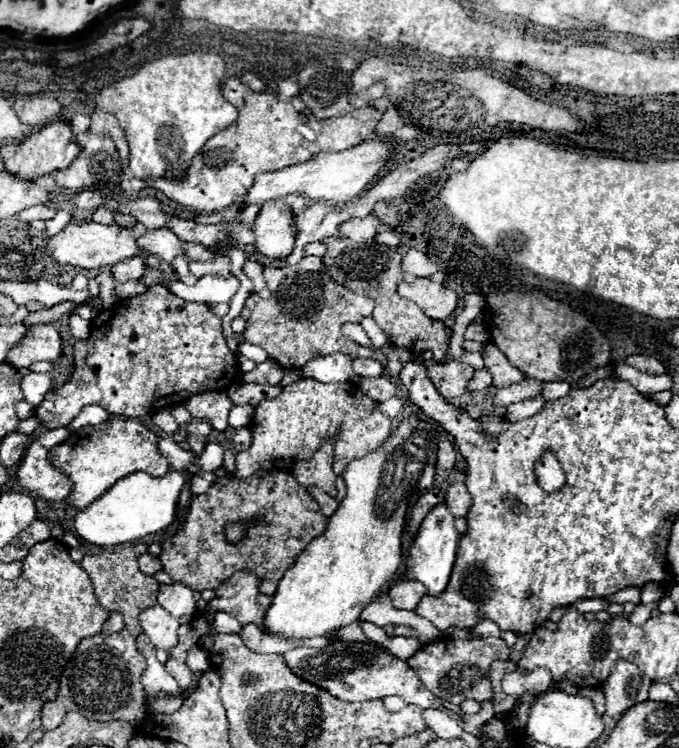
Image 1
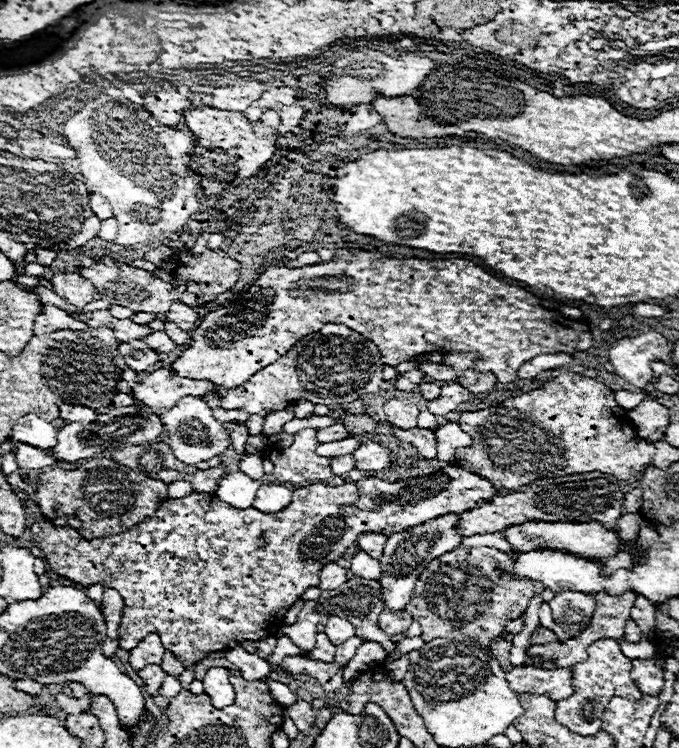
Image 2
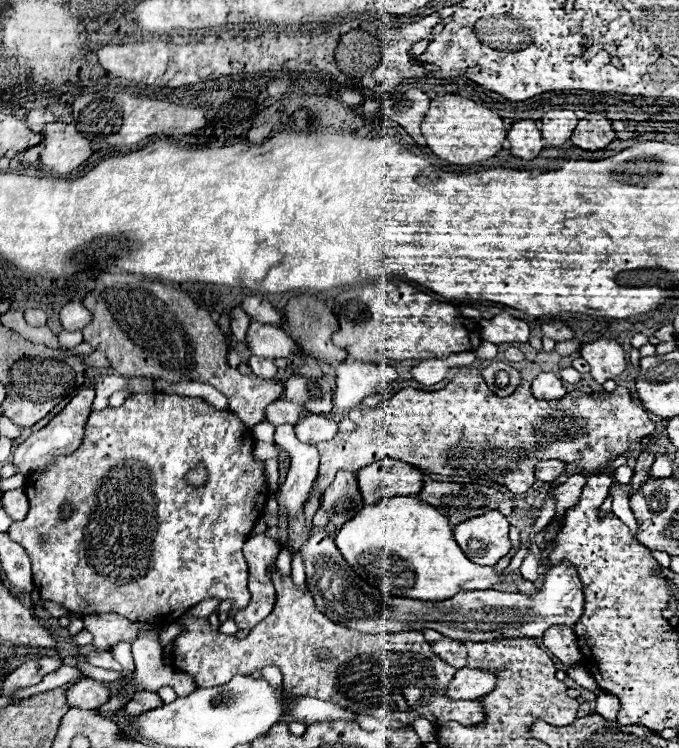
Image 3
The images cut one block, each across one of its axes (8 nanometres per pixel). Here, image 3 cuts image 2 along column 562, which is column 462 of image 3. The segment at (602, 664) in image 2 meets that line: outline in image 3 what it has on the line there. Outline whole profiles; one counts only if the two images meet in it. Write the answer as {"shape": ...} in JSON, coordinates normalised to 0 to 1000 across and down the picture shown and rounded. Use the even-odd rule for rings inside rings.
{"shape":[[[406,757],[398,759],[398,773],[409,794],[404,818],[392,832],[371,840],[368,850],[359,856],[315,842],[306,826],[268,824],[265,848],[256,856],[256,893],[280,901],[292,920],[309,920],[315,914],[333,914],[348,901],[368,904],[389,890],[406,890],[418,901],[418,917],[427,928],[483,936],[501,947],[557,963],[586,963],[607,971],[613,960],[627,960],[639,973],[648,973],[657,965],[677,965],[683,971],[713,965],[716,949],[707,936],[663,936],[657,930],[657,920],[663,909],[669,909],[672,893],[651,885],[636,872],[622,842],[551,850],[504,840],[465,816],[451,781],[436,783],[430,770],[415,770]],[[471,869],[480,869],[486,880],[468,880],[465,874]],[[483,882],[492,885],[486,897]]]}

